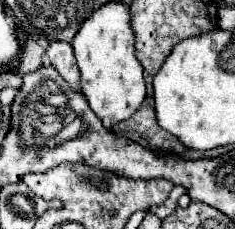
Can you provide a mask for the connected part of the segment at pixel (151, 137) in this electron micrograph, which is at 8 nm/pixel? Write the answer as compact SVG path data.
M145 83L147 85L147 97L145 103L141 105L141 109L127 121L115 125L113 133L115 135L123 135L137 141L139 145L147 145L155 151L175 151L175 153L183 153L185 147L175 141L175 137L171 137L171 133L159 129L157 119L155 119L155 109L153 109L153 83Z

